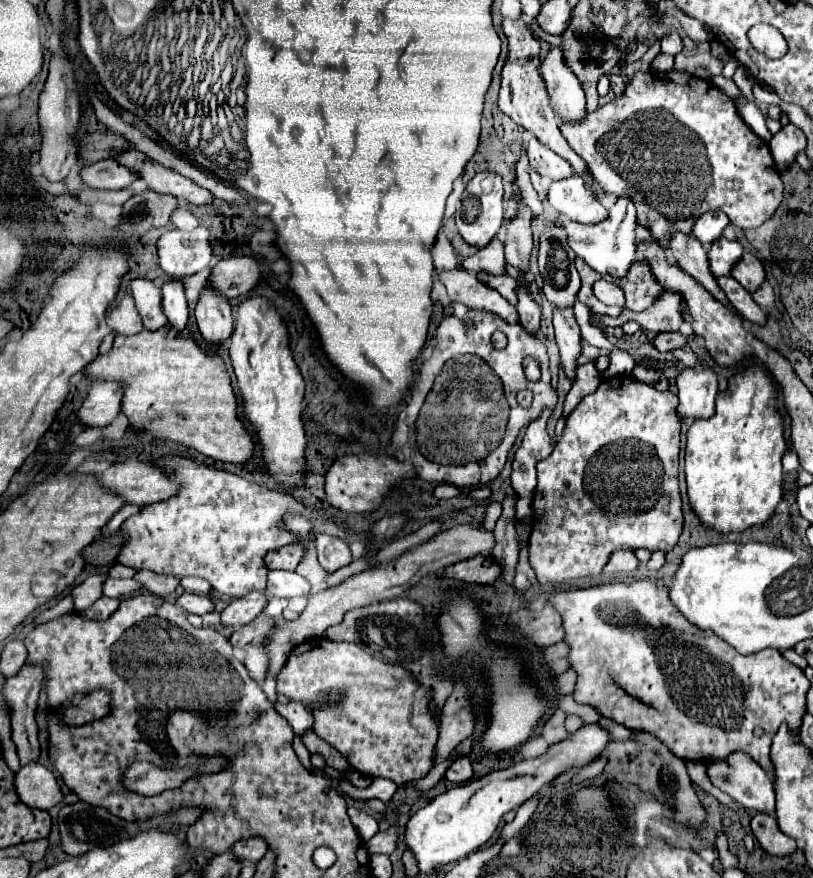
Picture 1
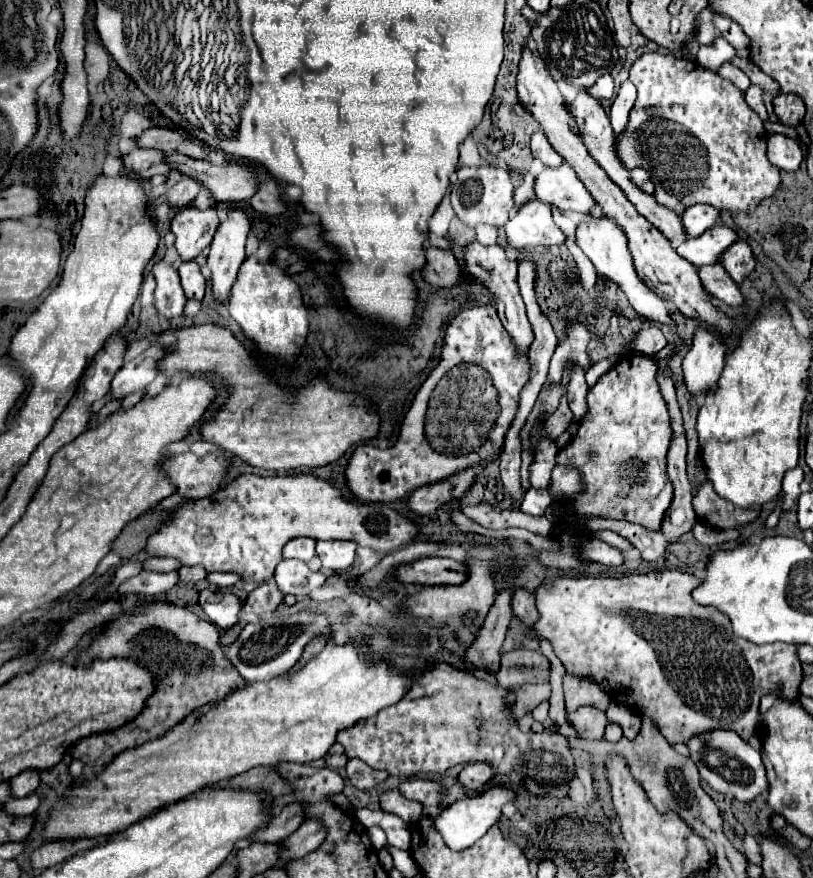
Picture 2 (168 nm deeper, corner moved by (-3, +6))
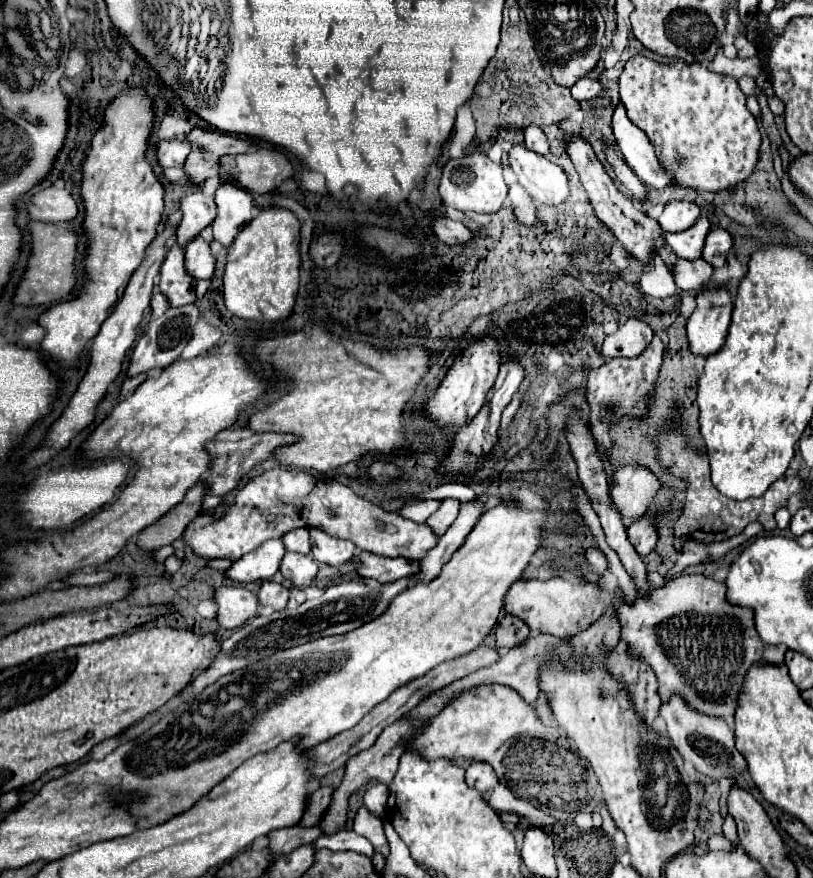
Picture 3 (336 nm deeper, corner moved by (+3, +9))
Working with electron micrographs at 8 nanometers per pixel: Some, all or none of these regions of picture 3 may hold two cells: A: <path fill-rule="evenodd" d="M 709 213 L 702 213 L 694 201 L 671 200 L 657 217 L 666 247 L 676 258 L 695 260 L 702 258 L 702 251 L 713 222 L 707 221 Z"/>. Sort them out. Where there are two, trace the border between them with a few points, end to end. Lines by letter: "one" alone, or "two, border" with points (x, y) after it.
A: two, border (702, 213), (691, 226), (677, 232), (664, 232)

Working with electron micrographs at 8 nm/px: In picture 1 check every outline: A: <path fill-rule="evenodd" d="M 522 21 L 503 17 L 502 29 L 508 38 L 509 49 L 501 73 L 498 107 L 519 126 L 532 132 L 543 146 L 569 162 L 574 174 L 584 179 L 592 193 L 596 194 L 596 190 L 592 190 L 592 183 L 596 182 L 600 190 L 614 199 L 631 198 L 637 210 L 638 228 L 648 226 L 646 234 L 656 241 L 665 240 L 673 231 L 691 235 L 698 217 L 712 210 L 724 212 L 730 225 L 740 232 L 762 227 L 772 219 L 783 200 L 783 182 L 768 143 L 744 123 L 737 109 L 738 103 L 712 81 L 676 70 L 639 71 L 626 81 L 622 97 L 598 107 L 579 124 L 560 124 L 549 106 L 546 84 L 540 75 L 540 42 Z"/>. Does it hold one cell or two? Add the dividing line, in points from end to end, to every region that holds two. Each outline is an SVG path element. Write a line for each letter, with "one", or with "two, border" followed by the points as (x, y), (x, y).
A: two, border (560, 124), (558, 127), (561, 134), (571, 149), (584, 161), (593, 181)

